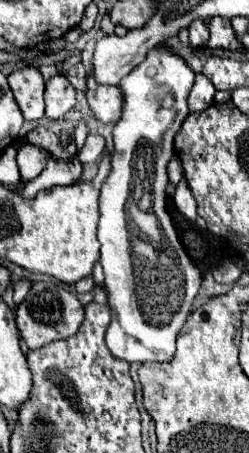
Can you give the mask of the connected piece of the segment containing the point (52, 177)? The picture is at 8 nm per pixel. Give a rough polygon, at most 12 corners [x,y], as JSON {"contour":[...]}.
{"contour":[[50,159],[46,169],[26,183],[24,199],[54,185],[78,181],[82,163]]}

